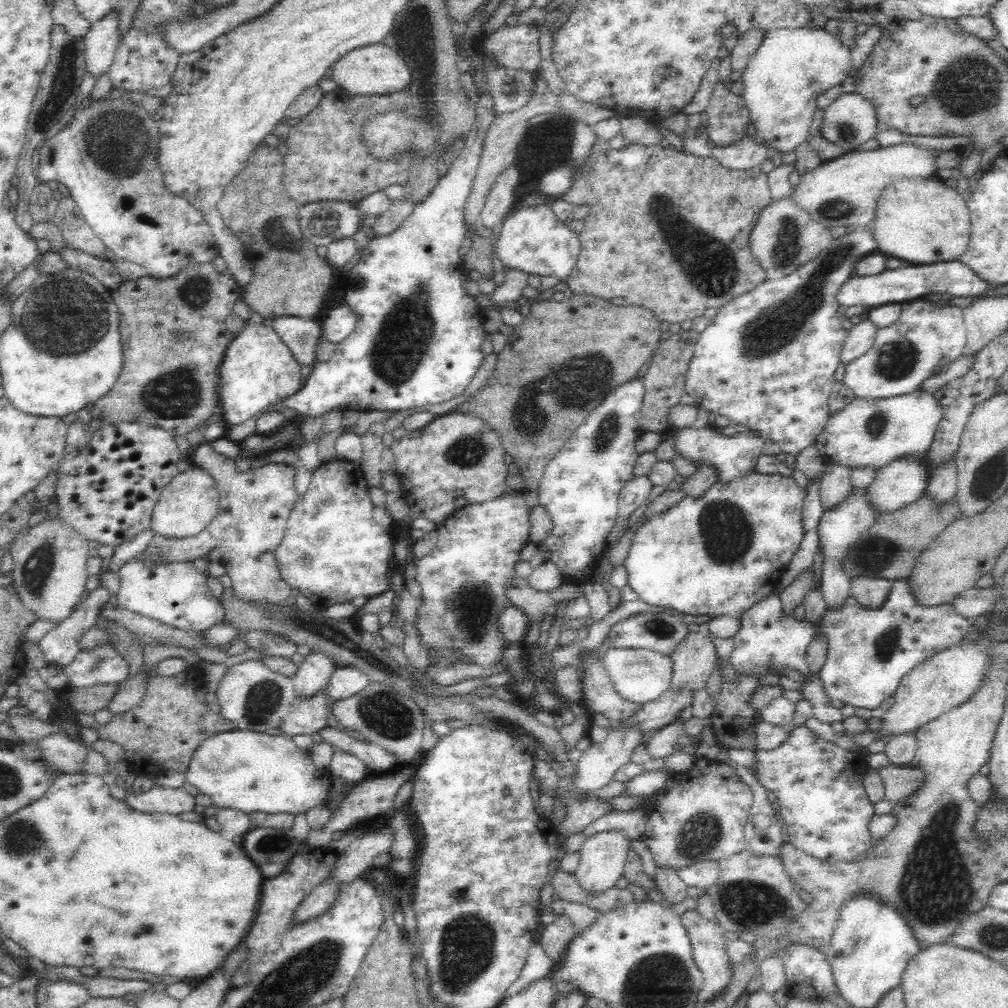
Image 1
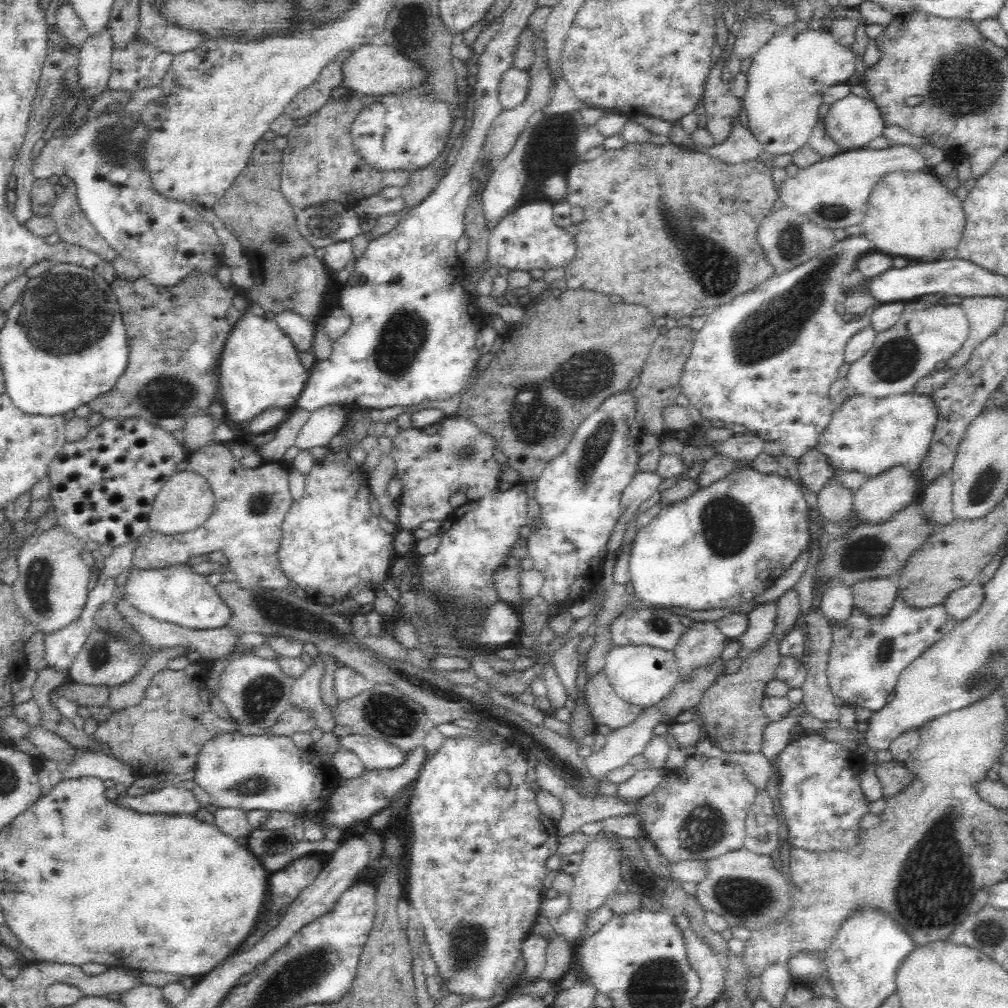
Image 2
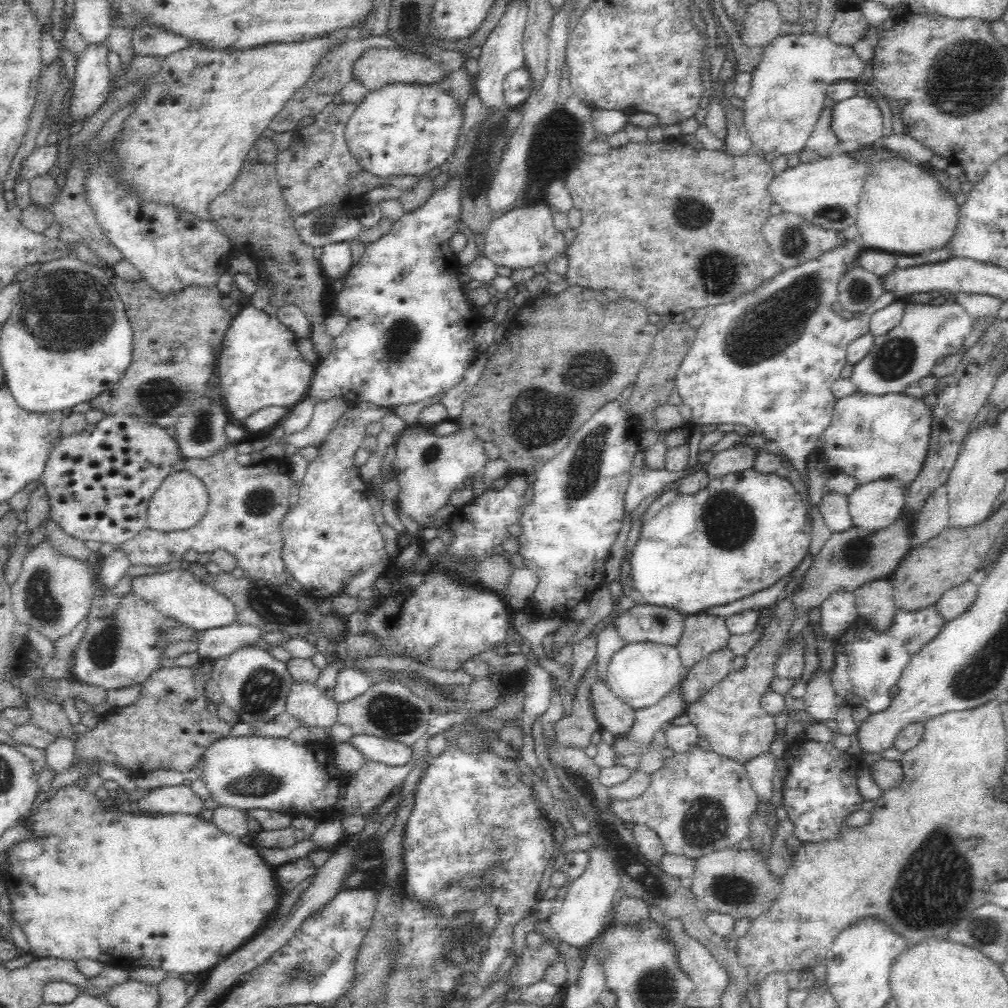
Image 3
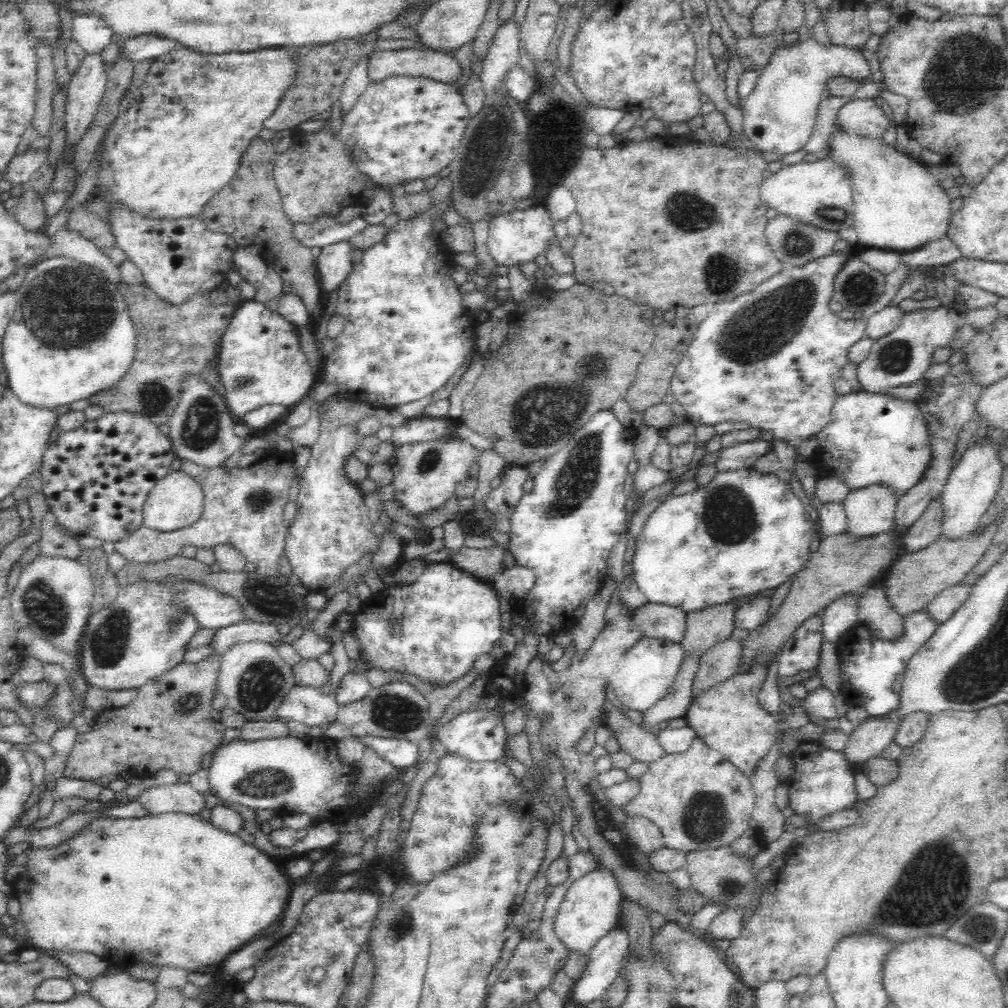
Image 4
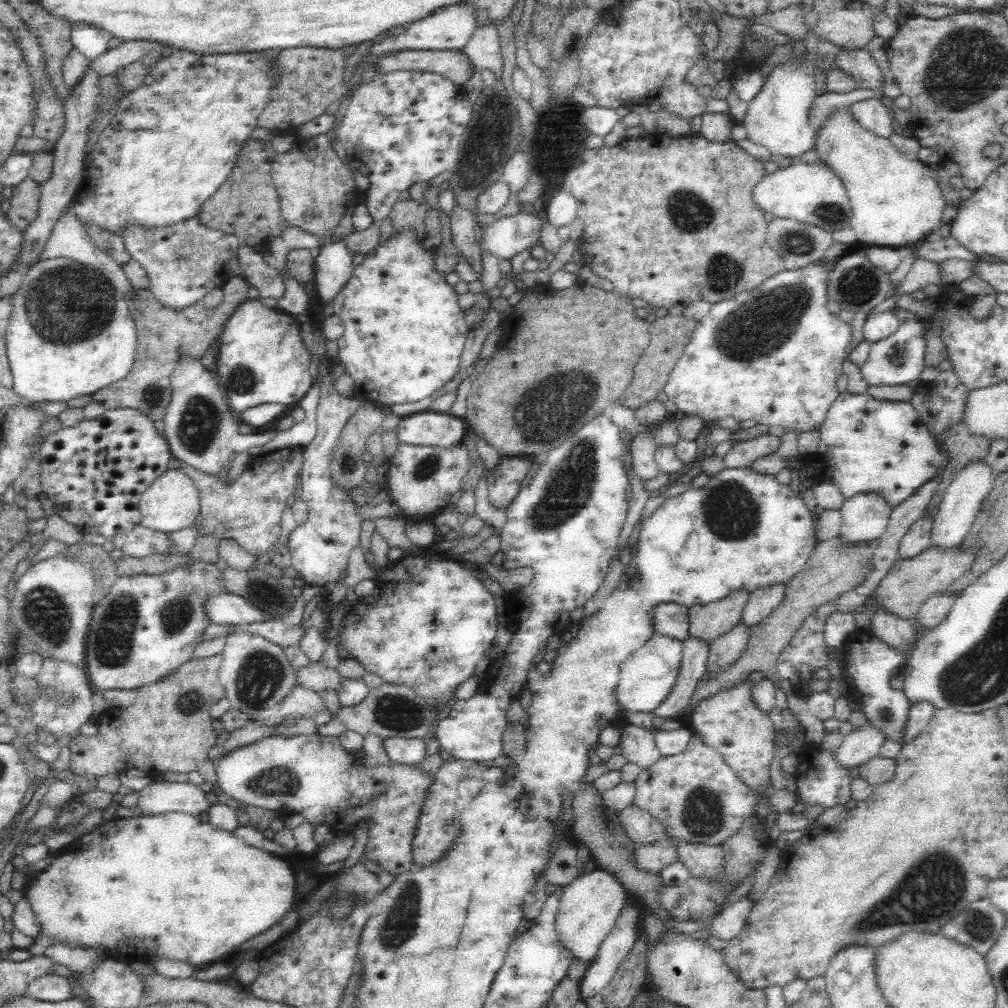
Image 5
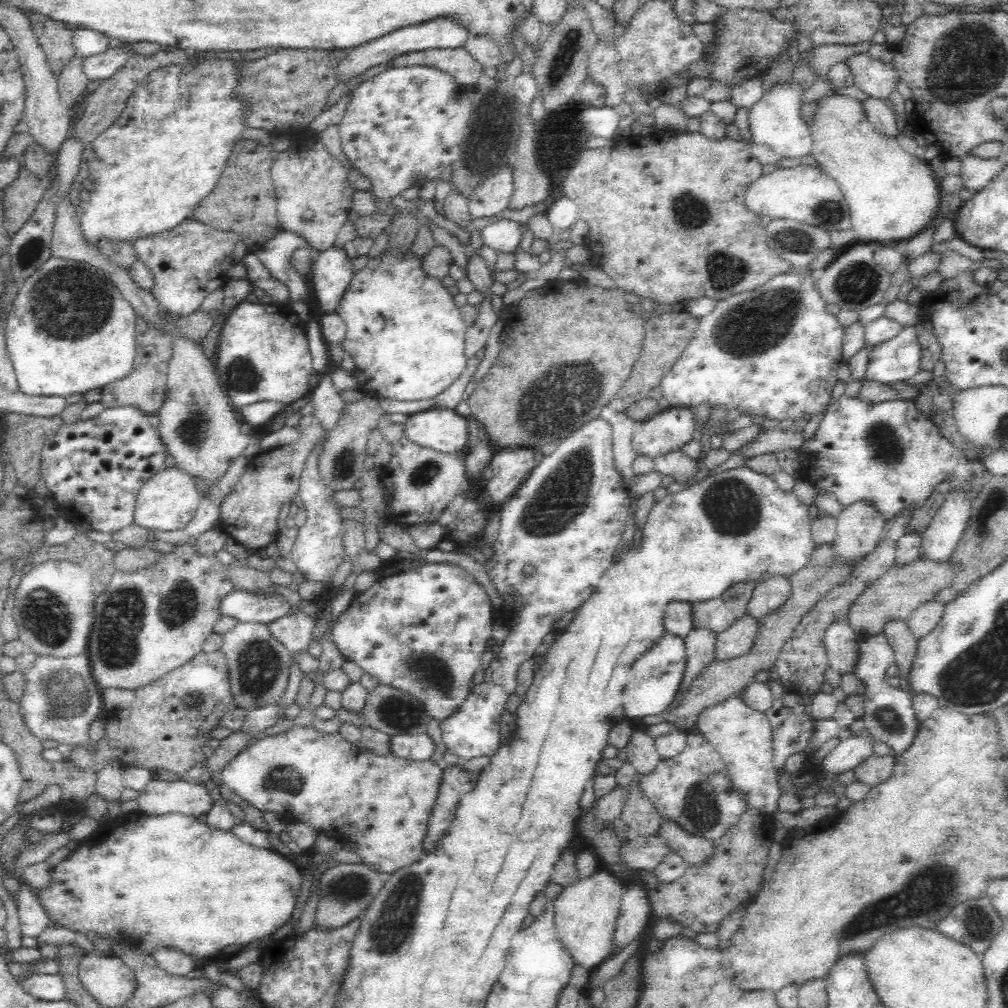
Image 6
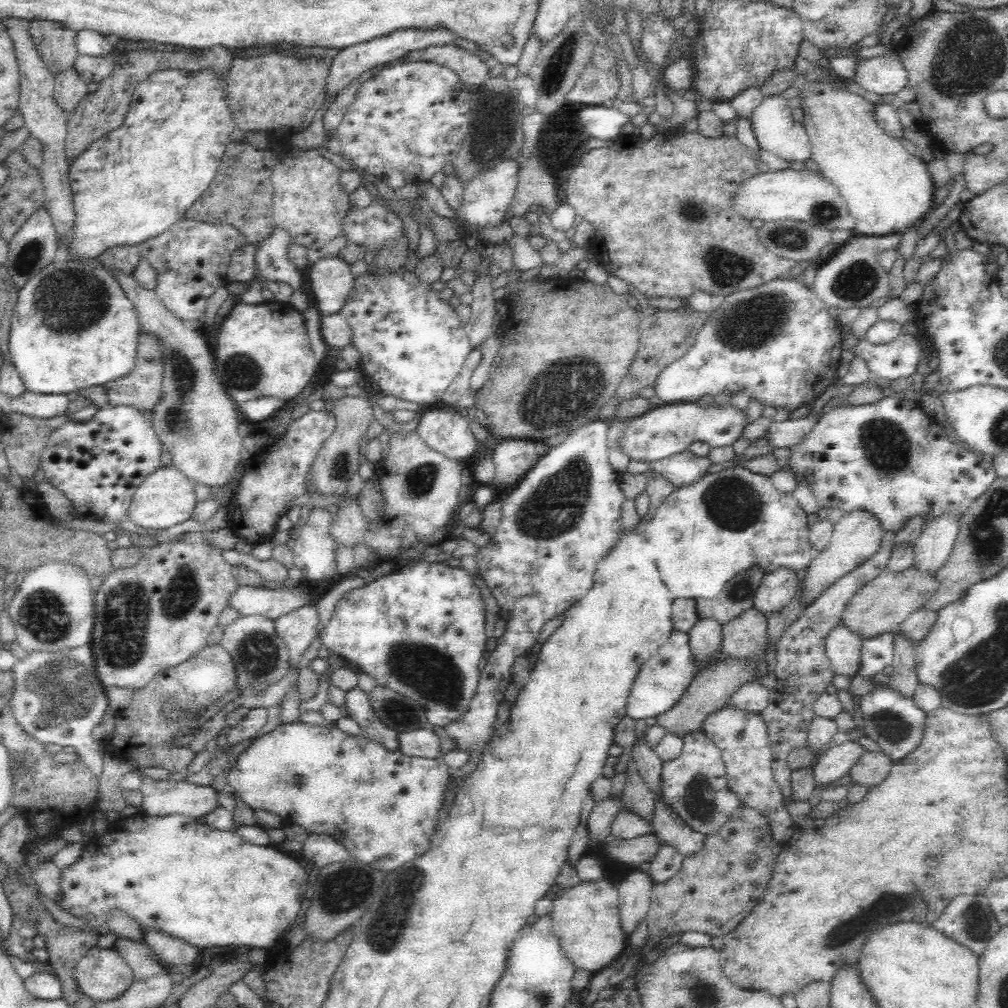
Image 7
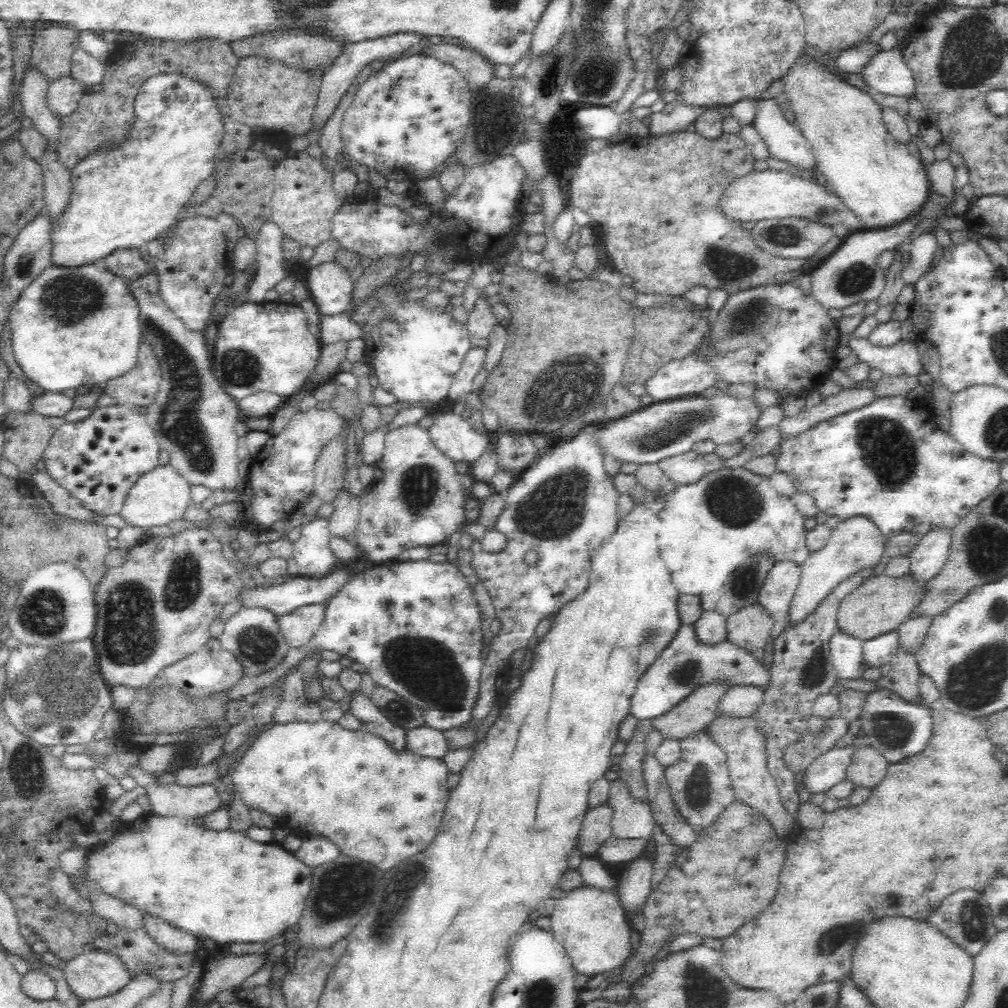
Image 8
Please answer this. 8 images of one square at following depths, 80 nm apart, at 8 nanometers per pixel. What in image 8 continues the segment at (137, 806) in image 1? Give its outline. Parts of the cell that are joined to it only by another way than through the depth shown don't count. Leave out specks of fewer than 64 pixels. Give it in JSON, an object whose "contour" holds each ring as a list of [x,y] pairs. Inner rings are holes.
{"contour":[[[134,761],[133,765],[126,770],[125,776],[134,778],[139,786],[146,790],[146,796],[150,801],[152,811],[150,814],[162,817],[181,817],[186,819],[196,819],[207,816],[224,807],[218,790],[213,783],[196,786],[177,786],[174,784],[159,784],[158,780],[144,773],[142,768]]]}

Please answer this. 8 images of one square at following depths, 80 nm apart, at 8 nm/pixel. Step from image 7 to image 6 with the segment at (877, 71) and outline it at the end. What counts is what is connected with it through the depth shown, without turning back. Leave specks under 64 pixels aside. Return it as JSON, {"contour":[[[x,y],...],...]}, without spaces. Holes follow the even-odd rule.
{"contour":[[[866,53],[854,54],[846,61],[855,76],[854,85],[875,99],[886,100],[900,84],[900,71],[892,61],[870,58]]]}

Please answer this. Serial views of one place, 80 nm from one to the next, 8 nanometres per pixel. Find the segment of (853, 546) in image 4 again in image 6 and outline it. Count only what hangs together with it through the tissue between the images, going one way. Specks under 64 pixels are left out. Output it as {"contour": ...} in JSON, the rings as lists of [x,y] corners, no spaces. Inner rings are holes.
{"contour":[[[831,544],[816,547],[809,563],[789,576],[790,583],[792,583],[792,596],[779,609],[759,619],[761,624],[760,634],[758,634],[756,644],[754,644],[752,650],[748,654],[737,656],[736,658],[716,659],[710,662],[706,668],[702,669],[702,672],[699,672],[690,681],[690,684],[683,690],[677,703],[674,703],[671,709],[661,714],[663,722],[669,724],[671,730],[684,731],[686,733],[696,731],[698,716],[707,707],[726,702],[730,696],[734,696],[734,694],[744,689],[750,681],[754,680],[759,671],[765,670],[769,674],[773,671],[778,651],[791,635],[802,615],[806,614],[827,590],[844,580],[854,566],[854,564],[852,566],[836,564],[834,568],[831,568],[832,557]],[[826,567],[828,567],[828,570],[825,570]]]}

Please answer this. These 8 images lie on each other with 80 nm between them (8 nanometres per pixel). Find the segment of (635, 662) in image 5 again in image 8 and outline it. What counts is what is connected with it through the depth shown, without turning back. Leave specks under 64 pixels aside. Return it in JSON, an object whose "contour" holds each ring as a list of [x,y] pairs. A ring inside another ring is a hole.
{"contour":[[[682,623],[674,640],[644,672],[632,696],[629,714],[638,720],[662,716],[682,702],[686,696],[690,696],[698,686],[706,684],[729,686],[730,689],[736,686],[767,686],[769,669],[760,664],[752,649],[742,647],[728,637],[715,643],[706,643],[700,639],[698,631],[694,628],[694,623]]]}

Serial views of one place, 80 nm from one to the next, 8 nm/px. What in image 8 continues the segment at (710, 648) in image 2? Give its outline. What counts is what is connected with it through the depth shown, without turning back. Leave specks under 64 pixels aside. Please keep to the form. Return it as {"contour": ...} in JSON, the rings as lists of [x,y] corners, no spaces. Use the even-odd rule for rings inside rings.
{"contour":[[[770,551],[752,553],[728,575],[726,582],[718,590],[700,595],[702,610],[714,609],[728,617],[739,608],[752,604],[758,599],[760,588],[768,576],[768,572],[772,570],[774,563],[775,560]]]}

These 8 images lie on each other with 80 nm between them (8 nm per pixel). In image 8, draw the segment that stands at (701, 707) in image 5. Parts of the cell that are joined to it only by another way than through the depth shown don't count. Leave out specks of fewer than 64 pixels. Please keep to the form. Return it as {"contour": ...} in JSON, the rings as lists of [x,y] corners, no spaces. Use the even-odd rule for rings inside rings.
{"contour":[[[717,718],[707,726],[706,732],[721,746],[729,762],[729,776],[733,788],[734,799],[762,812],[763,816],[774,824],[774,830],[780,836],[788,836],[795,826],[795,820],[786,813],[782,798],[774,778],[766,769],[766,751],[764,737],[758,731],[757,721],[748,718]]]}

